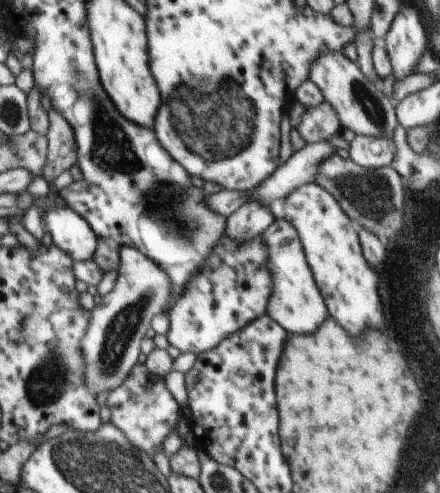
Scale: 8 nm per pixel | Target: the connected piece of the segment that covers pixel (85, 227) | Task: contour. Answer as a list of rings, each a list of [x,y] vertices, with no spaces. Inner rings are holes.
[[[59,205],[42,216],[52,242],[66,251],[74,261],[93,258],[97,236],[88,221],[70,207]]]

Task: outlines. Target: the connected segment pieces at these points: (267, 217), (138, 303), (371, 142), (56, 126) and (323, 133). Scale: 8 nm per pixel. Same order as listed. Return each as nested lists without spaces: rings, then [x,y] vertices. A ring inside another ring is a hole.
[[[250,204],[226,219],[225,234],[237,241],[247,241],[263,233],[275,219],[270,207]]]
[[[132,247],[121,248],[119,273],[113,290],[102,297],[102,302],[91,310],[88,330],[81,340],[86,361],[85,383],[97,395],[103,390],[114,390],[138,364],[141,342],[146,337],[150,322],[156,314],[165,312],[173,298],[173,284],[169,274]]]
[[[356,135],[350,143],[349,158],[361,167],[377,169],[388,167],[396,151],[393,139]]]
[[[50,107],[47,115],[49,116],[49,129],[46,134],[48,152],[42,177],[52,184],[59,174],[77,163],[77,144],[73,128],[60,112]]]
[[[324,101],[320,106],[305,110],[297,131],[308,143],[317,143],[339,134],[342,130],[336,111]]]

